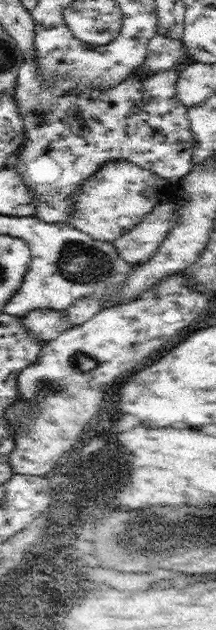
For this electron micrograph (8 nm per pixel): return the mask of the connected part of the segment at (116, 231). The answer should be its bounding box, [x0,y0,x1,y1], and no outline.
[68,162,174,244]

